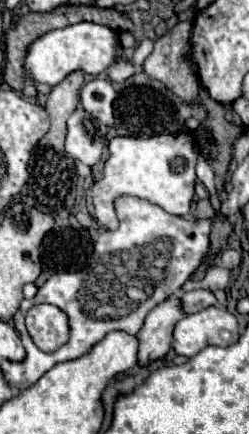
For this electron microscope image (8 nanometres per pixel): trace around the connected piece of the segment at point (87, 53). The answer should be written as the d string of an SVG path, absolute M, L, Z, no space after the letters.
M80 22L74 26L66 26L62 30L46 32L44 36L40 36L30 46L30 52L26 54L26 88L24 88L24 94L32 96L32 98L38 94L32 88L32 80L56 86L58 82L62 82L68 74L72 74L76 70L82 70L88 76L100 76L106 68L110 68L116 62L120 48L122 46L118 40L118 32L108 28L108 26L94 24L94 22Z

